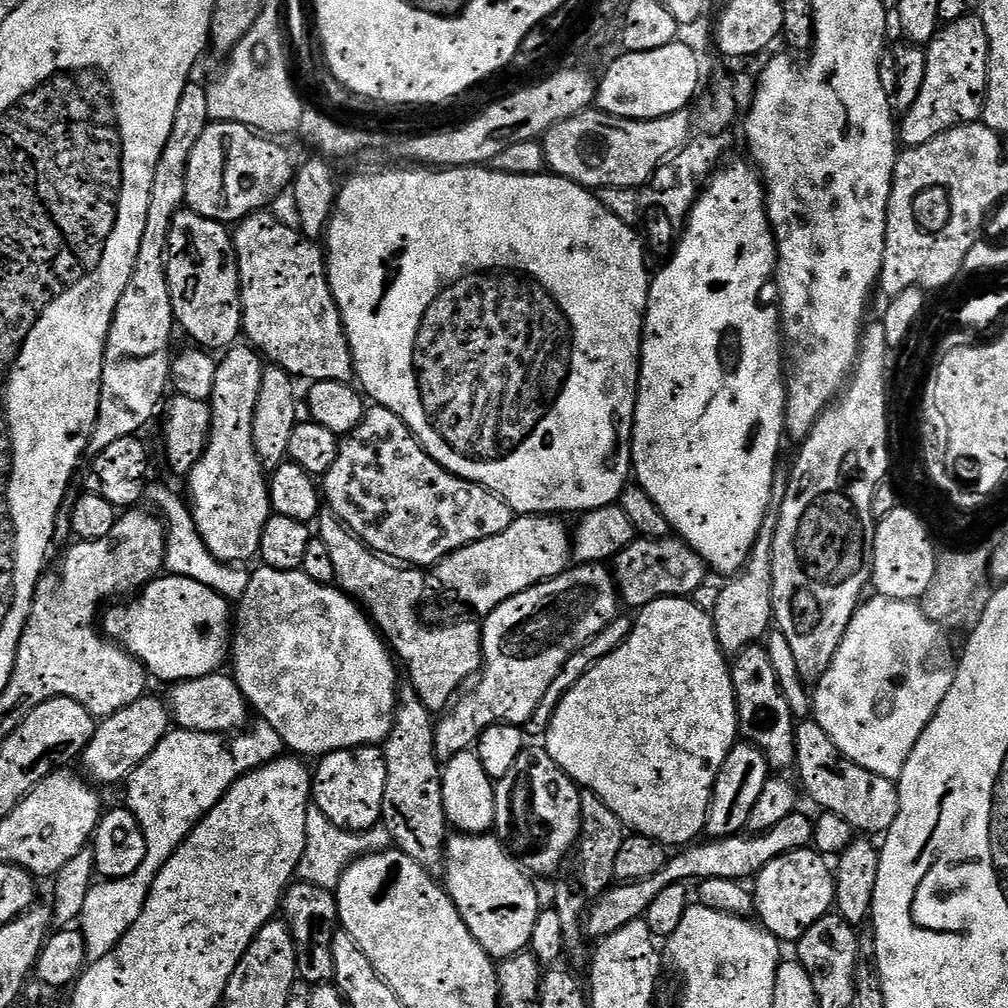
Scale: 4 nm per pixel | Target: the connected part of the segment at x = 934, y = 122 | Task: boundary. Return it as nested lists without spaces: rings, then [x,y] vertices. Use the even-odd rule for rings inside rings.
[[[973,14],[958,18],[952,24],[944,24],[934,39],[928,41],[926,51],[926,82],[922,82],[922,90],[918,90],[918,102],[903,113],[898,124],[898,140],[904,148],[922,146],[960,124],[975,124],[984,114],[984,93],[988,90],[988,39],[984,21],[979,15]]]

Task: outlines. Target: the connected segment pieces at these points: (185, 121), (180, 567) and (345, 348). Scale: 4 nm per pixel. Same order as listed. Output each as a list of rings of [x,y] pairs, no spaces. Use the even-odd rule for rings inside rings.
[[[190,82],[186,86],[186,90],[182,90],[182,98],[178,98],[178,110],[176,113],[174,113],[174,126],[170,130],[170,138],[166,138],[166,146],[162,150],[162,158],[158,158],[158,166],[154,170],[154,182],[152,183],[152,189],[150,190],[150,206],[148,207],[148,213],[146,214],[146,230],[142,230],[142,246],[138,246],[138,258],[134,262],[134,270],[130,274],[130,282],[128,283],[129,289],[132,290],[140,290],[136,288],[160,288],[160,292],[154,293],[153,296],[148,294],[143,297],[147,308],[152,308],[152,316],[146,322],[146,330],[144,330],[146,334],[144,334],[144,336],[146,336],[146,342],[148,342],[149,346],[154,346],[154,352],[150,352],[150,354],[134,354],[134,350],[132,350],[132,348],[126,348],[126,352],[118,352],[118,350],[114,350],[114,356],[116,356],[116,358],[110,358],[110,362],[102,362],[102,378],[100,379],[100,413],[96,419],[96,428],[94,431],[92,431],[92,437],[90,437],[88,440],[89,453],[95,454],[97,452],[101,452],[102,450],[106,450],[106,446],[110,446],[110,442],[118,442],[118,438],[126,438],[127,436],[134,436],[143,433],[143,428],[146,427],[147,424],[155,418],[155,416],[157,419],[158,409],[161,407],[162,401],[165,399],[164,391],[166,393],[169,391],[170,381],[168,375],[172,369],[172,356],[170,355],[170,351],[168,352],[167,344],[162,342],[161,338],[162,336],[164,339],[168,340],[172,336],[172,328],[174,332],[172,303],[170,302],[167,291],[164,291],[164,289],[167,289],[168,286],[168,262],[166,259],[166,253],[168,250],[168,234],[170,232],[170,222],[185,207],[184,199],[186,198],[186,166],[190,162],[190,154],[194,151],[194,142],[198,142],[198,138],[202,138],[202,130],[206,130],[206,126],[209,124],[209,122],[207,87],[205,87],[203,83],[200,85],[196,84],[196,82]]]
[[[156,488],[153,492],[151,489],[150,496],[160,503],[161,510],[159,509],[159,511],[162,513],[162,519],[166,525],[164,568],[167,575],[185,576],[200,582],[203,586],[208,586],[210,590],[216,591],[229,602],[238,601],[247,588],[250,577],[249,569],[244,566],[225,564],[224,561],[214,558],[214,554],[210,554],[210,550],[206,550],[206,542],[202,542],[189,505],[183,499],[180,501],[178,497],[171,496],[164,488]]]
[[[253,212],[239,221],[232,232],[240,279],[243,339],[269,365],[286,370],[293,378],[349,383],[354,376],[352,355],[328,285],[325,249],[307,240],[299,227],[280,224],[279,218],[270,213]]]

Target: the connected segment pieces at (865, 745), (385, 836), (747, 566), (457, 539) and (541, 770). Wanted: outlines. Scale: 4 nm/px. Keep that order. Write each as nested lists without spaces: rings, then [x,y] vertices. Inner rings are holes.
[[[879,594],[873,597],[873,600],[865,599],[856,609],[828,669],[815,681],[811,715],[846,759],[874,774],[882,774],[882,778],[899,781],[910,750],[914,750],[918,738],[922,738],[938,706],[942,706],[942,698],[946,698],[952,685],[953,673],[949,669],[947,672],[944,668],[932,668],[932,655],[940,640],[936,629],[939,627],[937,621],[922,614],[919,603],[891,600]]]
[[[309,807],[306,814],[306,850],[302,850],[296,876],[301,884],[313,884],[319,888],[334,890],[346,869],[360,856],[369,852],[387,852],[393,847],[390,830],[383,823],[376,824],[365,832],[342,830],[322,814],[322,810]]]
[[[765,526],[758,534],[754,546],[748,555],[748,561],[740,567],[740,571],[735,573],[725,584],[719,585],[720,593],[718,602],[714,610],[710,613],[714,634],[718,638],[718,646],[726,654],[735,654],[746,650],[752,644],[760,644],[767,637],[774,624],[772,615],[772,599],[774,598],[774,578],[772,577],[772,533],[771,527]]]
[[[379,406],[369,407],[356,429],[340,440],[338,458],[334,458],[334,466],[322,477],[322,496],[327,511],[336,515],[373,552],[421,570],[431,569],[451,552],[468,544],[502,534],[514,519],[512,507],[502,497],[494,495],[489,488],[447,472],[437,460],[430,458],[398,414]]]
[[[541,745],[523,747],[516,756],[515,771],[528,776],[528,792],[532,797],[528,800],[530,814],[520,814],[520,832],[524,836],[544,836],[548,832],[548,844],[536,852],[536,856],[528,856],[528,864],[532,864],[532,874],[556,872],[560,863],[568,856],[568,851],[577,847],[580,838],[580,794],[581,787],[561,770],[550,758],[547,749]]]

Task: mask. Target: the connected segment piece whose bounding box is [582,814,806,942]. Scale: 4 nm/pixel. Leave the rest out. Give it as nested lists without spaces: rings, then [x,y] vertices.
[[[793,814],[782,818],[782,822],[778,822],[778,826],[774,826],[769,832],[727,836],[725,840],[708,838],[705,839],[705,844],[696,842],[691,846],[681,847],[677,851],[680,852],[677,856],[669,855],[665,859],[662,870],[658,870],[658,874],[652,874],[650,878],[642,878],[641,880],[613,883],[607,892],[591,901],[586,912],[586,919],[582,924],[583,931],[589,937],[592,935],[593,941],[603,940],[614,934],[615,931],[621,930],[622,926],[626,926],[627,923],[644,917],[646,910],[650,910],[650,902],[654,902],[656,895],[662,890],[666,890],[666,886],[688,884],[710,878],[730,878],[741,882],[751,881],[767,864],[774,862],[774,858],[805,848],[805,841],[800,840],[800,820],[798,817],[799,815]]]

